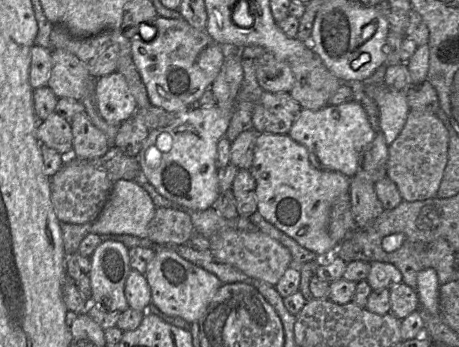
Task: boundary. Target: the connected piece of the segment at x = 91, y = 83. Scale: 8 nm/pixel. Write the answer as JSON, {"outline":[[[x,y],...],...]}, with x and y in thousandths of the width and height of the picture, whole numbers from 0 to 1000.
{"outline":[[[137,141],[111,144],[113,202],[102,245],[122,280],[176,291],[198,256],[209,262],[214,225],[198,219],[168,161]]]}

